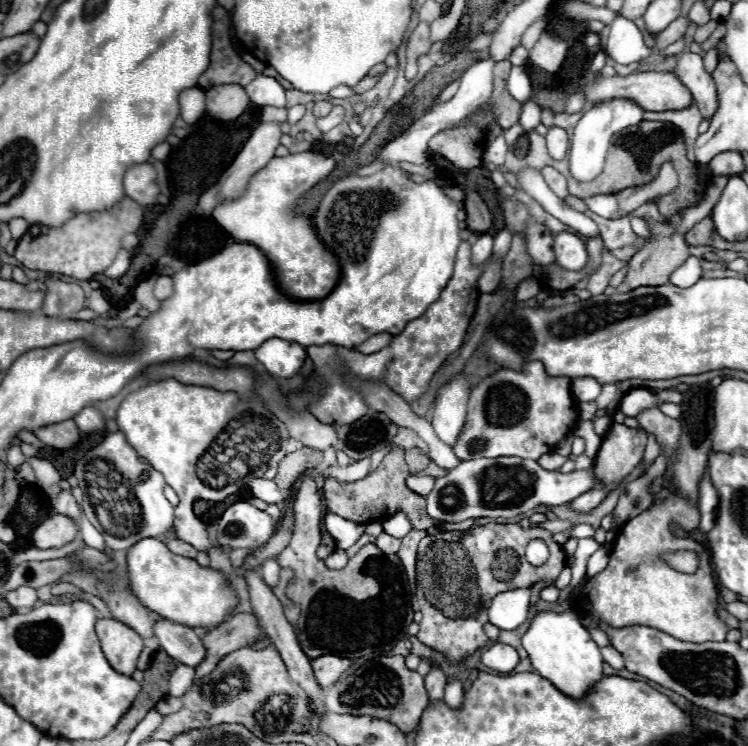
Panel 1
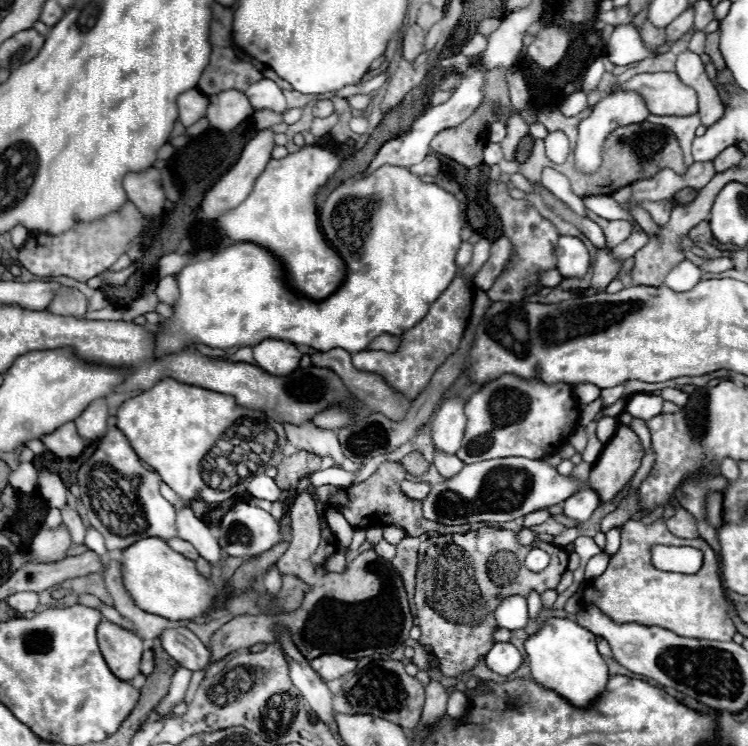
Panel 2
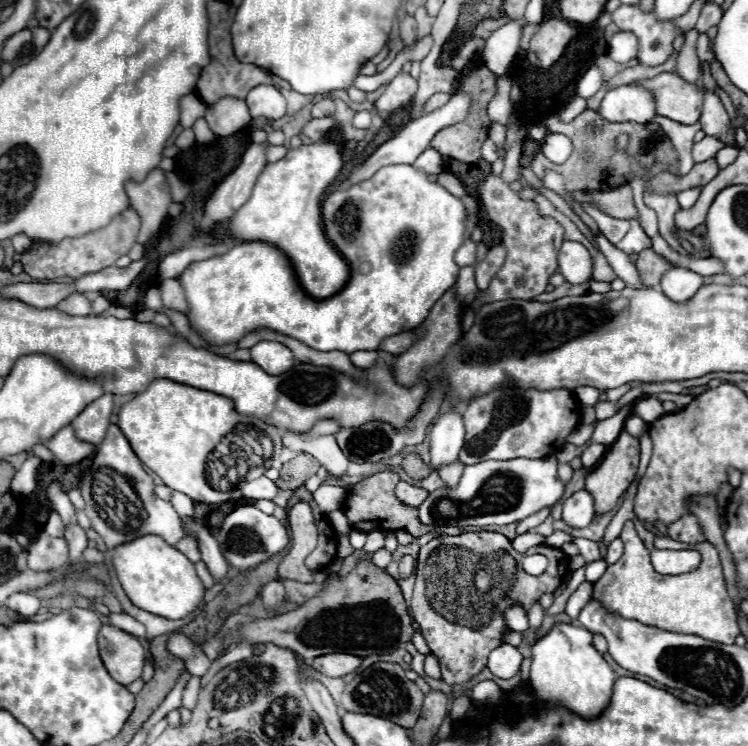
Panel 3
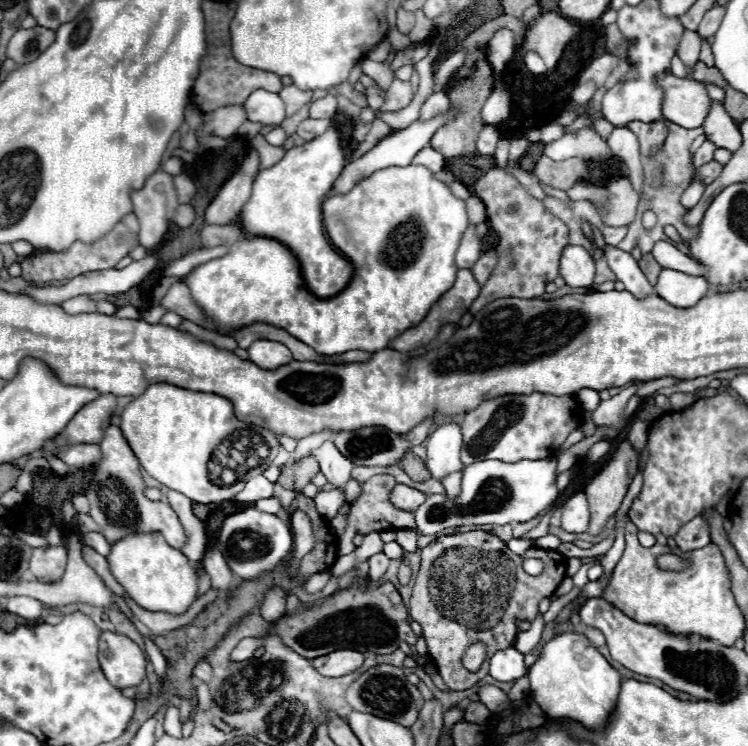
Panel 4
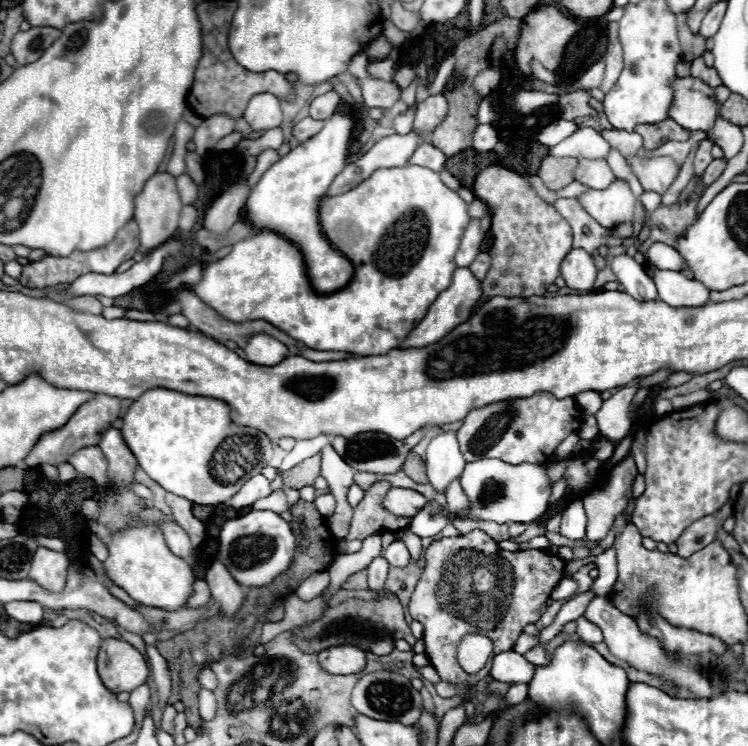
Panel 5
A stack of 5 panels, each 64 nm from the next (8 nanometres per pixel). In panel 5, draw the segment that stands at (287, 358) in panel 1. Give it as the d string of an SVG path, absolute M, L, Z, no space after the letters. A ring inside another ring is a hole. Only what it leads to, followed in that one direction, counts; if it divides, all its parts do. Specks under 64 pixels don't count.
M256 334L254 338L250 338L244 352L246 352L248 362L260 364L260 366L276 366L284 358L290 356L290 350L286 348L286 344L278 342L276 338L270 338L266 334Z

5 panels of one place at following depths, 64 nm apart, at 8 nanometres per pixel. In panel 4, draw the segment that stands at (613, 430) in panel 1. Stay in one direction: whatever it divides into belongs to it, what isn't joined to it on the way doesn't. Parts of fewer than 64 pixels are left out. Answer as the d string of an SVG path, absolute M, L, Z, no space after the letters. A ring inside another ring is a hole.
M624 438L616 450L612 452L612 456L606 460L606 464L600 468L598 474L594 474L584 492L588 496L588 504L590 504L590 532L592 534L600 534L602 528L606 526L606 520L620 508L626 492L628 492L628 486L634 478L634 474L638 472L638 452L632 448L632 444Z

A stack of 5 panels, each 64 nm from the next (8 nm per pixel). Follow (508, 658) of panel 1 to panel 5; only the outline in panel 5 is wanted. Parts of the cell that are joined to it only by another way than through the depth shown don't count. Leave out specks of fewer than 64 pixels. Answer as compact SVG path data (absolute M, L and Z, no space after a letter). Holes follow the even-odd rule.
M514 650L500 652L492 660L490 676L498 682L510 682L510 684L530 682L530 678L534 676L534 664L530 664L522 654Z

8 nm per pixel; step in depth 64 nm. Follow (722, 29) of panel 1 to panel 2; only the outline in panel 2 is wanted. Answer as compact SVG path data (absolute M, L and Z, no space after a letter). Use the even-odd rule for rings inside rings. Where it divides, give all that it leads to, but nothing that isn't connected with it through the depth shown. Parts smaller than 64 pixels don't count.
M720 30L708 34L708 36L706 36L706 48L704 48L704 52L712 58L716 70L722 70L722 66L724 66L724 58L722 58L722 52L720 52L718 40L720 40Z

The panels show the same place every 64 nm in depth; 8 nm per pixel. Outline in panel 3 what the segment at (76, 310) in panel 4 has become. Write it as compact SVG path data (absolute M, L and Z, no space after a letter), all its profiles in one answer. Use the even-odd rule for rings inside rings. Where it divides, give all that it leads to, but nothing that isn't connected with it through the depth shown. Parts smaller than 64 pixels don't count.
M70 294L66 300L58 302L56 310L64 312L64 314L70 314L70 316L88 316L92 314L92 308L90 308L90 300L84 298L84 294Z

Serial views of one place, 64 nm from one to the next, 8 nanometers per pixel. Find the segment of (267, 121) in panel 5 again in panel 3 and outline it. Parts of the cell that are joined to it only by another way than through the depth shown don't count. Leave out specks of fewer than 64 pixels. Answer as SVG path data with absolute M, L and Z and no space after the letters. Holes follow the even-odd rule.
M270 84L254 86L246 96L246 104L248 104L252 118L266 116L266 118L278 120L286 114L284 96L280 94L280 90L276 86L270 86Z

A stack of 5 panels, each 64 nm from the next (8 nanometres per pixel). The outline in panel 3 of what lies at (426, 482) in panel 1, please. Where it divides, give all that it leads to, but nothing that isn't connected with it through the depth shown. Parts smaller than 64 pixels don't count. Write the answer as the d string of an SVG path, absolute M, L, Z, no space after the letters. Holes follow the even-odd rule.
M398 482L398 486L396 486L396 498L400 502L406 502L408 506L414 506L414 508L420 506L426 500L426 496L428 496L428 490L412 486L408 482Z

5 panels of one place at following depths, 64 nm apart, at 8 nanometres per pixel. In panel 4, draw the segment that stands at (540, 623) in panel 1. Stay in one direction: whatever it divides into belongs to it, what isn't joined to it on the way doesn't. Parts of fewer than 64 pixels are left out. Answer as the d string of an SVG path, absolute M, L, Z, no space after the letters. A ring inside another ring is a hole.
M582 632L554 634L542 648L538 660L530 666L530 696L550 718L574 718L588 728L602 728L616 706L622 676L590 644Z

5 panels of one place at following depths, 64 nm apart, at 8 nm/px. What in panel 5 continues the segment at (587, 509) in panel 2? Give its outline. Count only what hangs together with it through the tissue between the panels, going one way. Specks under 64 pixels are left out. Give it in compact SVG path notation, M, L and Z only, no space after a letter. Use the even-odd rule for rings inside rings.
M582 498L572 500L562 512L560 534L572 540L582 540L586 536L586 512L584 512Z

